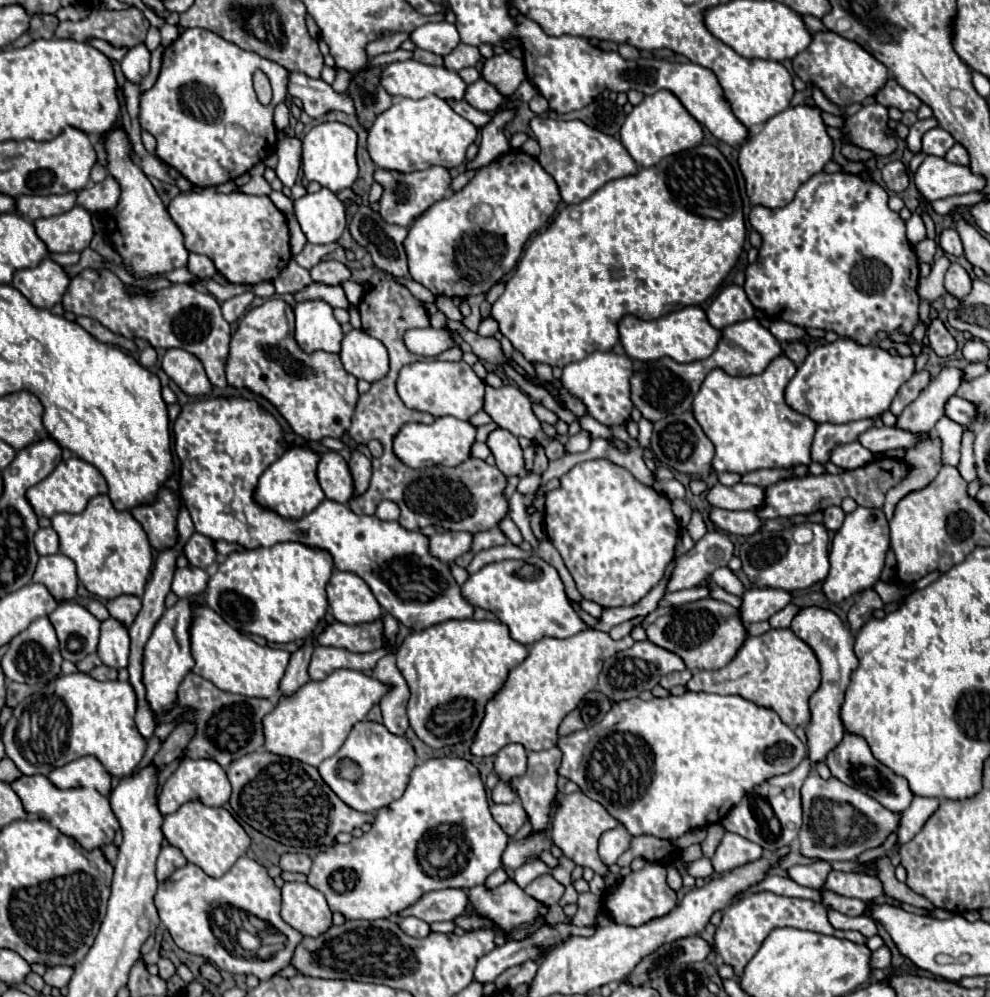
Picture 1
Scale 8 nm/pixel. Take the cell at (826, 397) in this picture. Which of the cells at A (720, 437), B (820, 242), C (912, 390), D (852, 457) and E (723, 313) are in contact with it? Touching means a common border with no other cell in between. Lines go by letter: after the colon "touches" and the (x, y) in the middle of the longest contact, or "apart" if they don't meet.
A: touches (790, 406)
B: touches (856, 342)
C: touches (898, 389)
D: apart
E: apart

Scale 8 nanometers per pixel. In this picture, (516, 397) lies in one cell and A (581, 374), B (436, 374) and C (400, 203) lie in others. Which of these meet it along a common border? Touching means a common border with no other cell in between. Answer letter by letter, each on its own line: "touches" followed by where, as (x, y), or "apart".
A: apart
B: touches (483, 396)
C: apart

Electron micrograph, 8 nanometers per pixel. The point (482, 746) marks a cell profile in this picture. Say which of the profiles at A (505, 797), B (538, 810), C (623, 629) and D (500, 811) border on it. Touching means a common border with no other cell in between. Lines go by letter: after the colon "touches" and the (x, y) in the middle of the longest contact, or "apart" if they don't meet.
A: apart
B: touches (543, 749)
C: touches (617, 638)
D: apart

